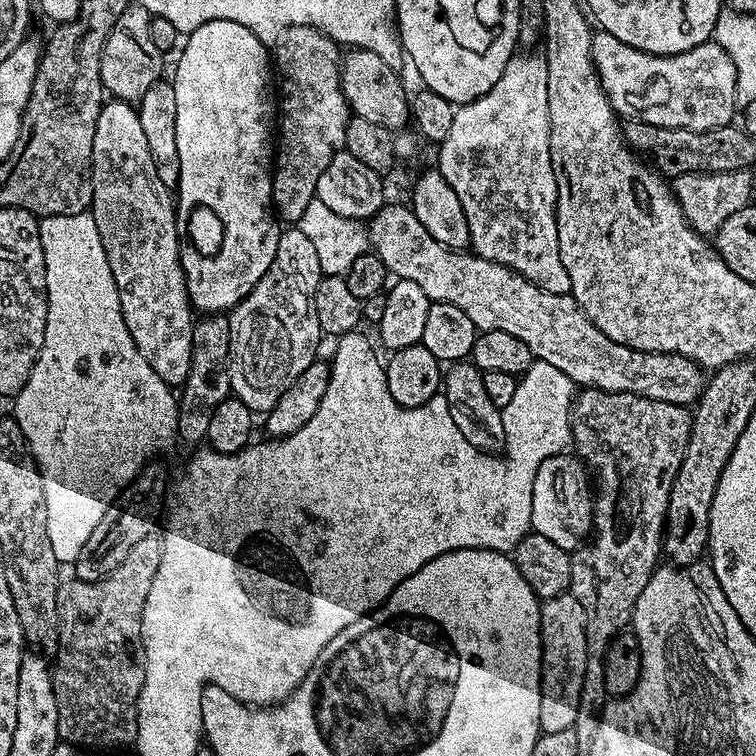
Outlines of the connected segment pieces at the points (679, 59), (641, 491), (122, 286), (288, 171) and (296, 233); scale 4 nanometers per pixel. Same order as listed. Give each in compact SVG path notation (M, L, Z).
M603 30L597 31L592 37L592 60L596 63L596 73L600 76L600 84L604 88L604 93L608 96L608 101L616 109L617 113L624 114L629 108L632 112L637 112L642 119L652 128L690 128L695 132L705 132L710 128L727 128L733 123L732 115L737 115L738 105L736 102L736 67L730 58L730 54L720 44L709 42L694 46L694 50L686 50L682 54L673 56L655 56L652 52L643 52L618 38L614 38L612 33Z
M591 386L581 392L584 393L581 396L579 393L572 405L571 443L574 448L576 444L575 455L587 465L594 477L591 527L594 535L586 546L575 553L570 594L578 603L586 606L586 628L589 633L620 632L629 627L638 594L646 590L646 582L650 582L658 564L656 559L662 556L664 519L668 517L670 490L690 442L692 412L682 404L658 402L629 392L603 392Z
M130 104L105 107L95 127L94 154L92 155L92 207L90 209L110 262L116 283L115 295L134 338L134 346L146 362L170 386L183 385L192 369L192 325L194 309L188 298L188 284L184 281L184 268L180 264L180 234L178 208L169 185L158 178L153 152L143 133L139 111Z
M294 26L283 29L280 45L274 48L274 64L284 75L284 97L279 97L278 112L284 117L278 120L278 136L284 139L284 149L277 151L274 156L274 173L272 177L273 207L279 217L284 221L299 223L306 212L306 207L316 197L318 180L322 170L330 166L336 153L345 147L348 138L348 121L350 109L348 100L340 89L340 66L342 52L339 52L337 41L330 36L325 36L319 28L310 26Z
M299 230L281 231L278 250L274 254L274 262L270 262L270 270L262 274L262 278L250 290L246 298L237 302L235 308L227 313L230 322L230 354L228 355L228 382L231 391L253 413L266 414L290 390L290 386L317 359L316 347L322 341L320 323L314 297L316 288L320 285L322 273L320 271L318 253L314 250L314 242L306 238L306 234Z

